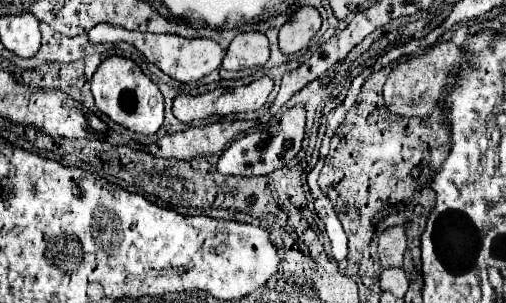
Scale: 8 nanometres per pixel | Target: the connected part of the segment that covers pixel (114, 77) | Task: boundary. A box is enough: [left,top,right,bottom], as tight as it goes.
[91,56,163,134]

